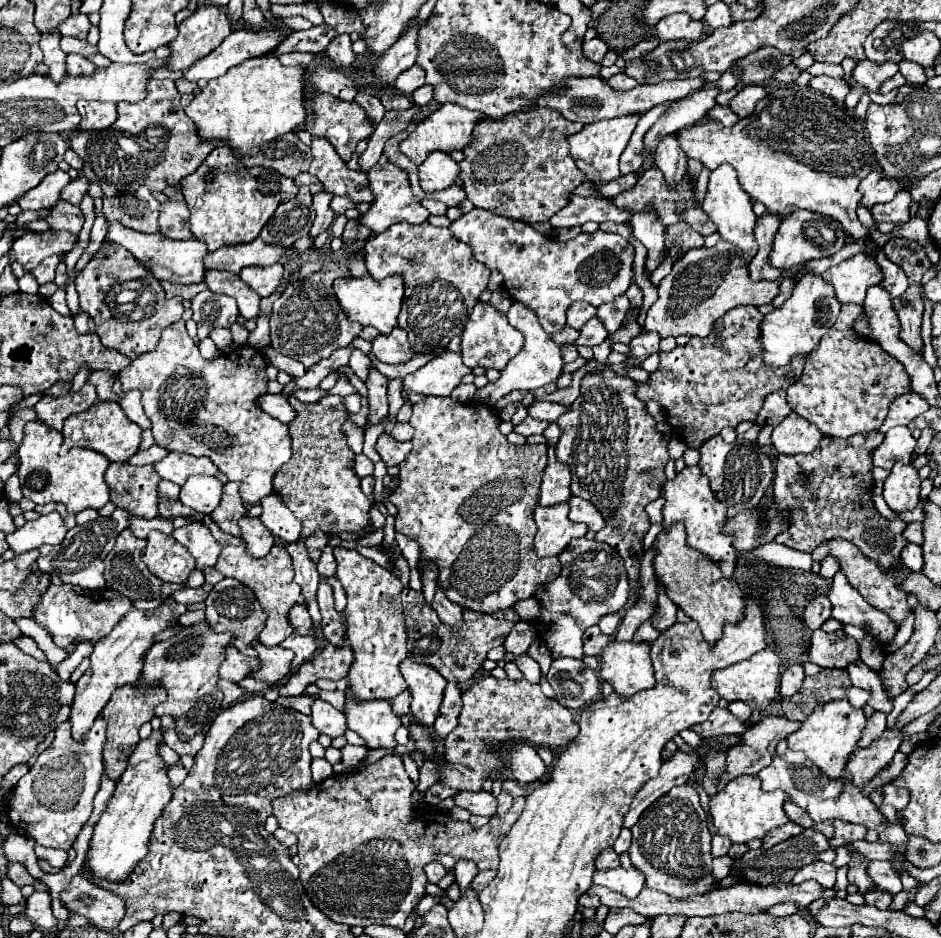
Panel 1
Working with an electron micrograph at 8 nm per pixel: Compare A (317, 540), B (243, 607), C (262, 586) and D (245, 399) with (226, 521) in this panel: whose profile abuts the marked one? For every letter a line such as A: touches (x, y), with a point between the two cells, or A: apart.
A: apart
B: apart
C: touches (220, 527)
D: touches (238, 491)

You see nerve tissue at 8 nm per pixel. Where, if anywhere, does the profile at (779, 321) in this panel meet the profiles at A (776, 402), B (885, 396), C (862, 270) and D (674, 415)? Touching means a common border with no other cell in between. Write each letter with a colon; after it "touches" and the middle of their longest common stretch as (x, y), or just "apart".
A: apart
B: touches (818, 342)
C: touches (833, 289)
D: touches (761, 351)

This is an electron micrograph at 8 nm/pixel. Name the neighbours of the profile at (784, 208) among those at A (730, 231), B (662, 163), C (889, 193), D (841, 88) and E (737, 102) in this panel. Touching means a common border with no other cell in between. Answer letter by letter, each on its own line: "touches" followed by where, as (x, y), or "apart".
A: touches (736, 177)
B: touches (680, 145)
C: touches (858, 186)
D: touches (825, 94)
E: touches (760, 100)

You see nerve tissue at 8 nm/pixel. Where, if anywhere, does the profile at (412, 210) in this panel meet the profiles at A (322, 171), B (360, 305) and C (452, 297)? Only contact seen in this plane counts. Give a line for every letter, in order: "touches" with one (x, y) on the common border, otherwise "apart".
A: touches (369, 187)
B: apart
C: touches (397, 223)

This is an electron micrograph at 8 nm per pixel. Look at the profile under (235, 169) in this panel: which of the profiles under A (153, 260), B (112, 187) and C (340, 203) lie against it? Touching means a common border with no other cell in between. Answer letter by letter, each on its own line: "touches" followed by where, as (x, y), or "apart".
A: touches (202, 241)
B: touches (196, 168)
C: apart

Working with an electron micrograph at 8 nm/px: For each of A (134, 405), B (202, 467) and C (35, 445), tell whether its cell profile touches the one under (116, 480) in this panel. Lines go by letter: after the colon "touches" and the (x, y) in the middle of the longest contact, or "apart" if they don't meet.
A: apart
B: touches (156, 472)
C: touches (106, 481)

